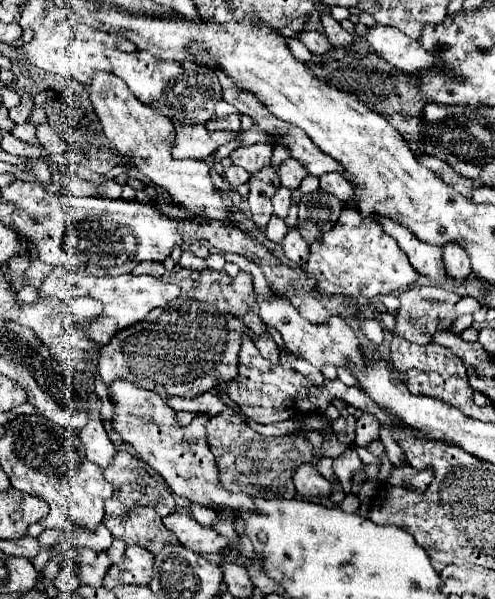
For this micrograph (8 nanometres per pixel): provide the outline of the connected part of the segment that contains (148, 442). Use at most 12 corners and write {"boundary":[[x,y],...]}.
{"boundary":[[115,379],[115,431],[175,495],[257,513],[221,487],[207,441],[167,399]]}

